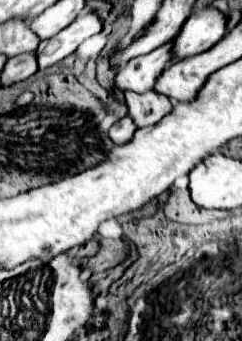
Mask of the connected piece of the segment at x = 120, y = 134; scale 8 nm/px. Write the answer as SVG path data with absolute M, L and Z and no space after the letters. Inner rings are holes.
M123 117L123 119L119 119L111 129L109 129L109 139L113 141L113 143L125 143L131 135L133 135L133 131L135 131L137 127L131 123L131 119L127 119L127 117Z

